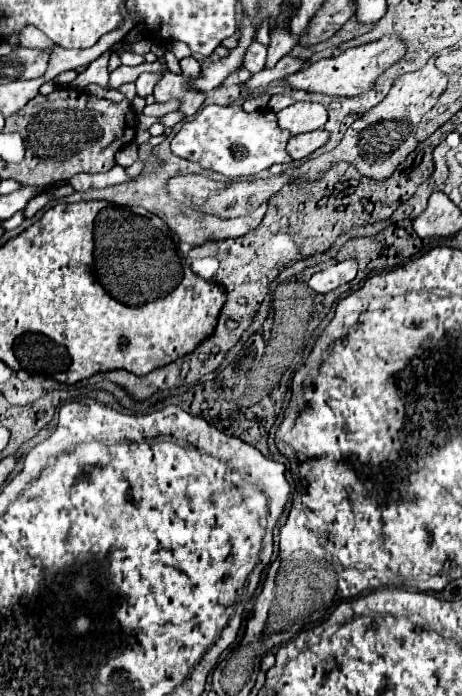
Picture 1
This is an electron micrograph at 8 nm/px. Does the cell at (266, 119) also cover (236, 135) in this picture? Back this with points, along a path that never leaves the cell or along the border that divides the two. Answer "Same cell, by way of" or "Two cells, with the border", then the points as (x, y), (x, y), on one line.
Same cell, by way of (251, 130)

